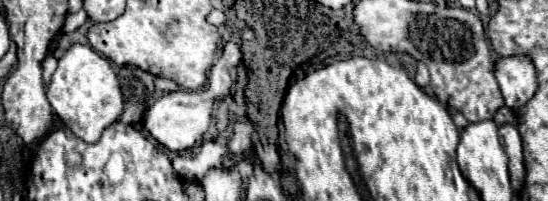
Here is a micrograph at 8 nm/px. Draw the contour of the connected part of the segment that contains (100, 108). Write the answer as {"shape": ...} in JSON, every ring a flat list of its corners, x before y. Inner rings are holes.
{"shape":[[72,45,62,55,62,59,58,61,58,69,52,75,52,81,46,87,46,97,60,121,86,143,98,141,102,131,110,127,124,109,122,91,108,59,100,57,88,45]]}

